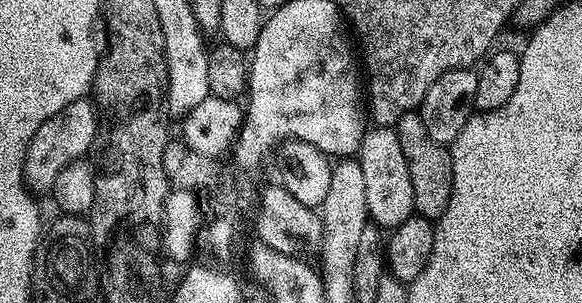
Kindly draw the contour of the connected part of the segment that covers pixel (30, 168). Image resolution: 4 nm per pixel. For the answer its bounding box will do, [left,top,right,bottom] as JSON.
[24,98,98,193]

